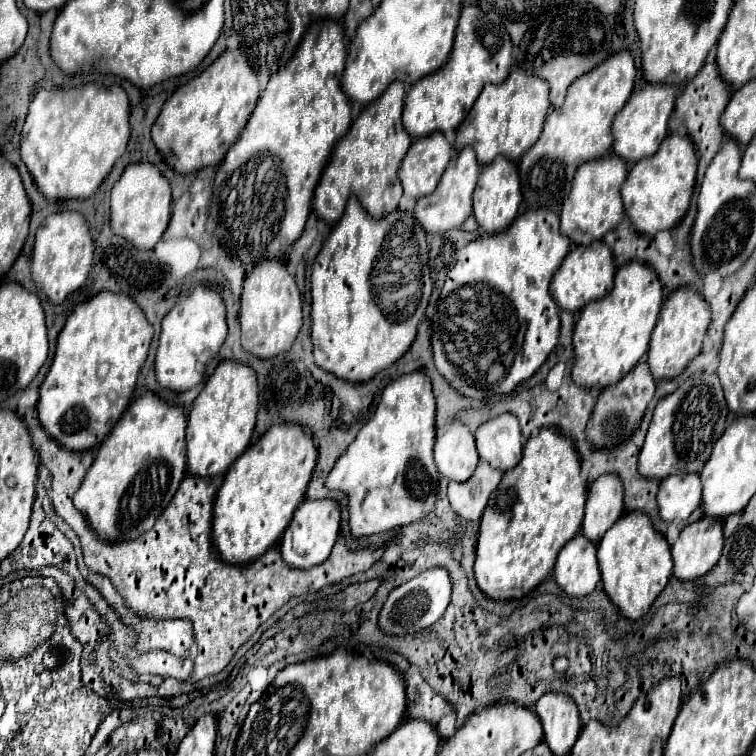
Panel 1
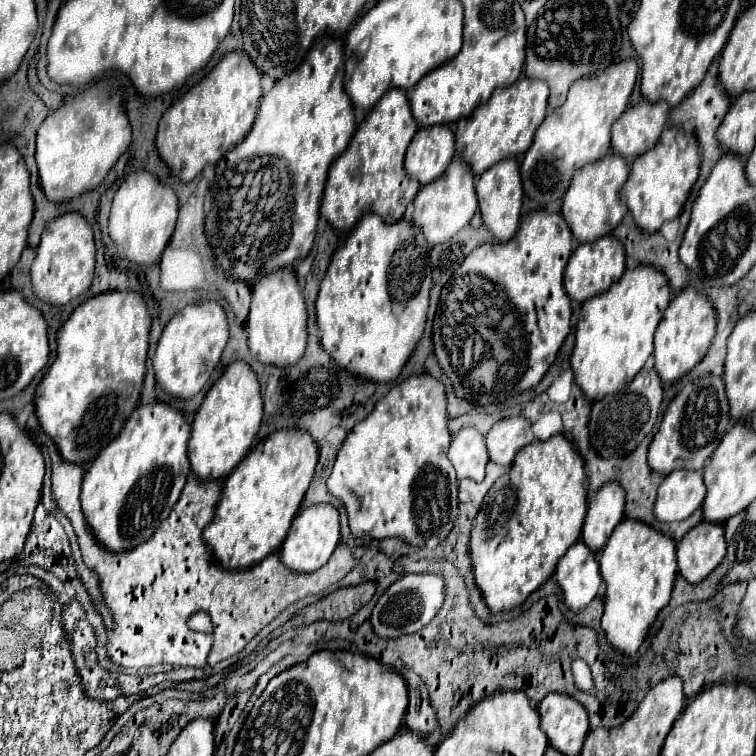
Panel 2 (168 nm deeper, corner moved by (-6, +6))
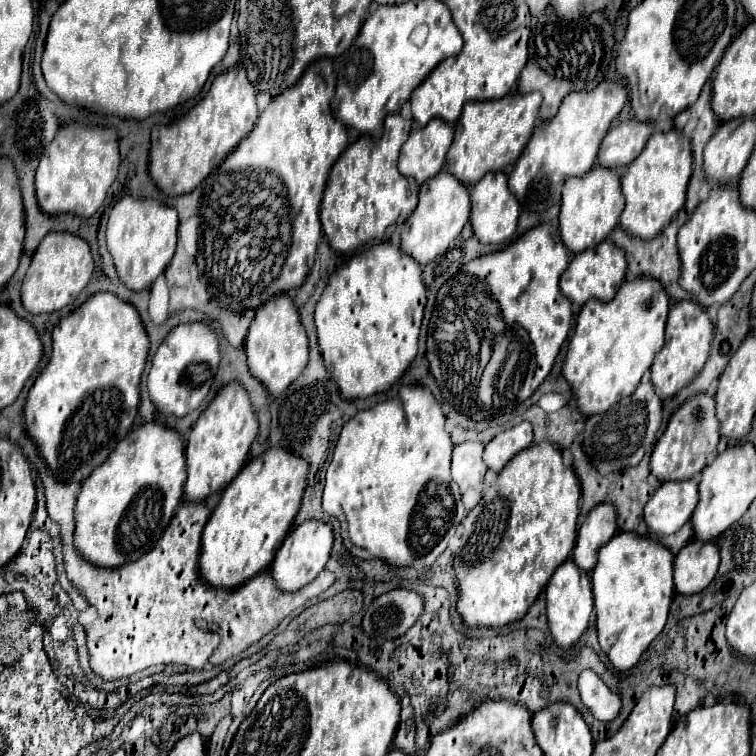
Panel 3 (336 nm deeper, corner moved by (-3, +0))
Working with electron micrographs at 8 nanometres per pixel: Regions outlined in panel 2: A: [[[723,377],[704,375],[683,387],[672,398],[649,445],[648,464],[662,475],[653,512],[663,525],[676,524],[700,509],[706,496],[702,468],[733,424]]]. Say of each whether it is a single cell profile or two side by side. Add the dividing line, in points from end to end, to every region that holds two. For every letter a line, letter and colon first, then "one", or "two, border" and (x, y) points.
A: two, border (701, 471), (679, 468), (671, 471), (663, 478)

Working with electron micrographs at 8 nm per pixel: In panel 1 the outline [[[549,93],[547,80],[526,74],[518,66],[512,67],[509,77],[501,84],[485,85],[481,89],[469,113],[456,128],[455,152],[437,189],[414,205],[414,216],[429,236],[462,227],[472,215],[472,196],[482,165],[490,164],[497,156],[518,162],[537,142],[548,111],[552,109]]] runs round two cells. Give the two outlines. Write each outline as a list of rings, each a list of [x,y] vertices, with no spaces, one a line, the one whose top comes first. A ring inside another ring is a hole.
[[[513,66],[504,82],[485,85],[481,89],[469,113],[456,128],[454,150],[465,146],[473,148],[479,165],[490,164],[497,156],[505,156],[512,162],[520,161],[540,138],[548,111],[552,109],[549,93],[547,80],[526,74],[520,67]]]
[[[465,146],[453,152],[450,164],[445,169],[435,192],[418,199],[413,208],[414,216],[429,236],[462,227],[465,220],[472,215],[472,196],[480,170],[482,170],[482,165],[479,165],[473,148]]]

